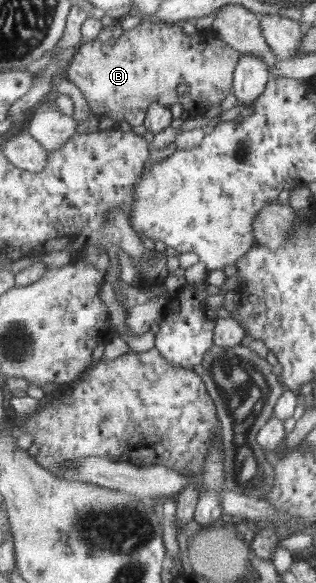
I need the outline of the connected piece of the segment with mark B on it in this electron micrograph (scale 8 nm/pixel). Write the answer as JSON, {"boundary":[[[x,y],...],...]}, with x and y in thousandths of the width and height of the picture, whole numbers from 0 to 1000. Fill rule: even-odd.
{"boundary":[[[459,29],[453,38],[411,53],[386,51],[358,77],[304,63],[297,70],[253,75],[234,99],[215,115],[212,127],[278,172],[291,194],[361,204],[364,211],[399,208],[418,218],[456,218],[468,189],[491,173],[519,182],[551,177],[576,178],[585,189],[658,187],[671,180],[703,177],[734,160],[744,118],[756,111],[766,93],[706,67],[696,67],[680,50],[595,60],[579,39],[509,39],[487,31]],[[570,146],[595,151],[579,161],[563,160]]]}

